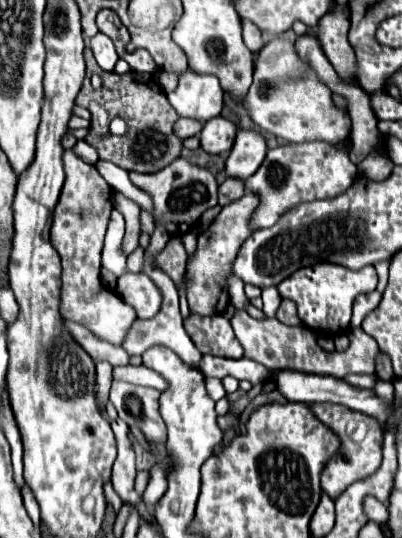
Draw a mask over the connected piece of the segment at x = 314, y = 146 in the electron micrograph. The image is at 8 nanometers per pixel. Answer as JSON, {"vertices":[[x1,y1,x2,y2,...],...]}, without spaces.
{"vertices":[[313,140,277,146,267,152,261,168,247,178,247,188,261,198,261,204,255,210,255,220,251,220,251,224,255,224,255,228,271,228,287,210,303,202,335,198,353,184,355,174,357,166,349,160,349,154,331,142]]}

